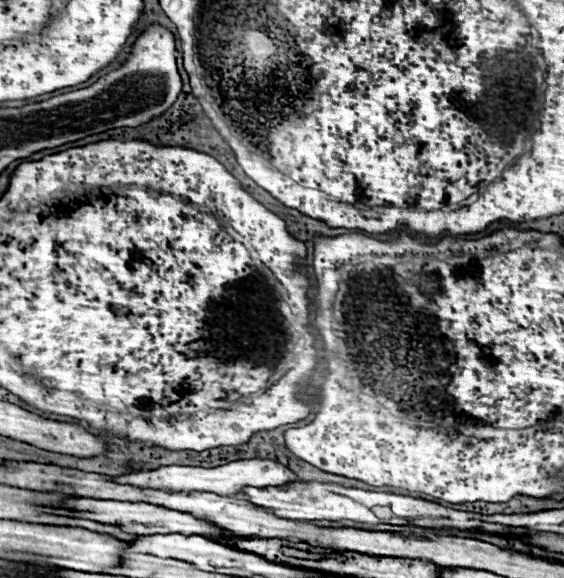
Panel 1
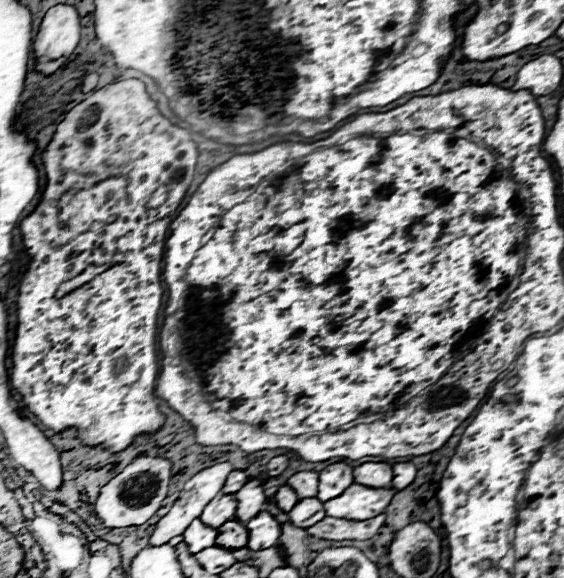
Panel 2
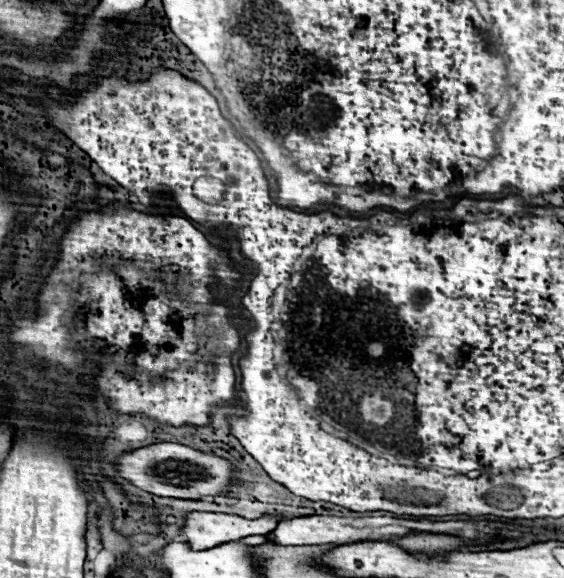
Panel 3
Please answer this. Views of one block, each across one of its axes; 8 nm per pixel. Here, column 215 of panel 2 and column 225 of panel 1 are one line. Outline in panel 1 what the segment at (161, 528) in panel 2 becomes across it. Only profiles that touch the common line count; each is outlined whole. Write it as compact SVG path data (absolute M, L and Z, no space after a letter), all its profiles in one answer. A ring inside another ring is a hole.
M238 460L238 462L228 462L224 466L216 468L196 468L196 466L162 466L152 472L136 472L136 474L126 474L118 476L114 482L118 484L128 484L128 486L138 486L138 488L164 488L170 492L216 492L220 496L240 496L246 486L254 488L268 488L268 486L284 486L290 482L296 482L298 478L282 464L272 462L272 460Z

